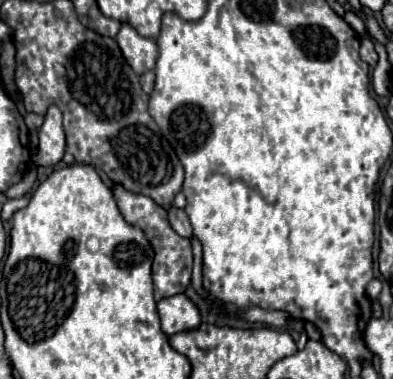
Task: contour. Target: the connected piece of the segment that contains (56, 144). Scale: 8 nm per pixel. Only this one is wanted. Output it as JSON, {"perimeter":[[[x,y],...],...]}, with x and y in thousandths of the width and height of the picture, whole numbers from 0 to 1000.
{"perimeter":[[[148,280],[122,285],[97,359],[102,359],[97,406],[81,417],[81,427],[92,438],[142,438],[158,422],[168,396],[168,369],[158,343],[158,296]]]}

